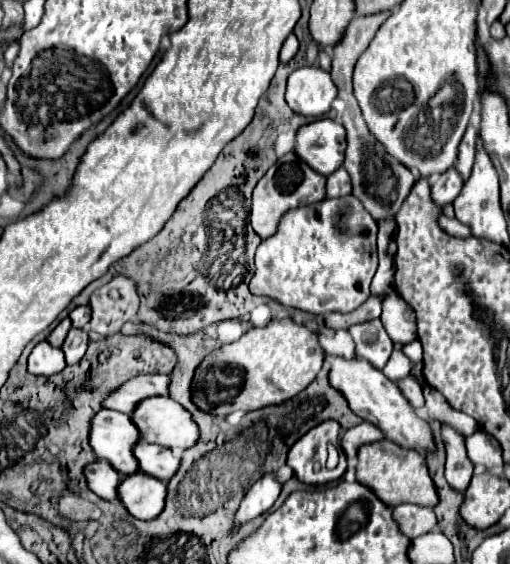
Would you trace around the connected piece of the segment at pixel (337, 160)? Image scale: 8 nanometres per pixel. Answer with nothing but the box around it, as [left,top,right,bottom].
[294,118,346,176]

